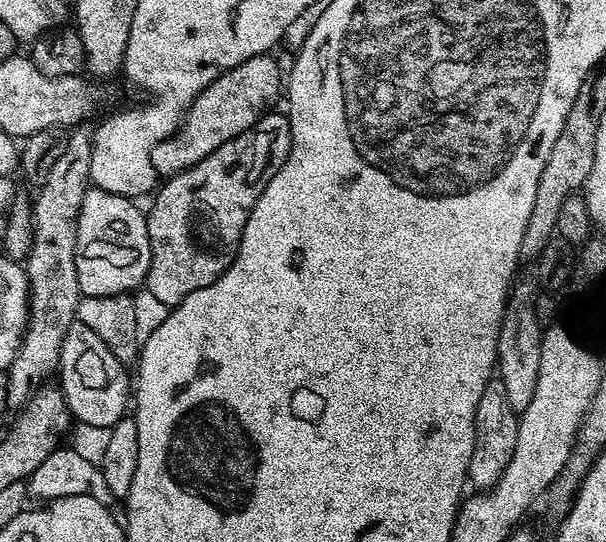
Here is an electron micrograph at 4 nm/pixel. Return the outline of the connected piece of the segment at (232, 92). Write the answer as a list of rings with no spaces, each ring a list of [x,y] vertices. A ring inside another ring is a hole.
[[[274,55],[254,56],[237,66],[220,71],[212,84],[199,92],[190,108],[186,109],[185,119],[174,136],[169,136],[151,148],[151,164],[159,178],[170,178],[178,172],[193,167],[217,146],[237,138],[249,126],[253,126],[262,116],[276,107],[275,99],[280,99],[285,84],[284,73],[279,73],[279,64]]]

